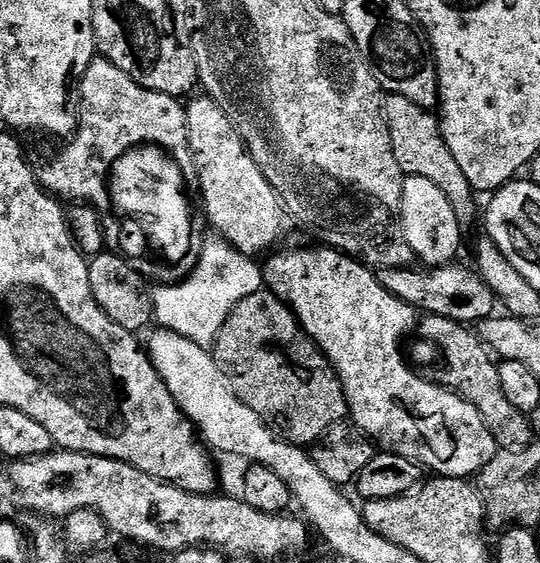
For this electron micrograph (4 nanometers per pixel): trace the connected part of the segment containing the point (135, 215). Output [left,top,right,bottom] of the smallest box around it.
[111,146,192,258]

